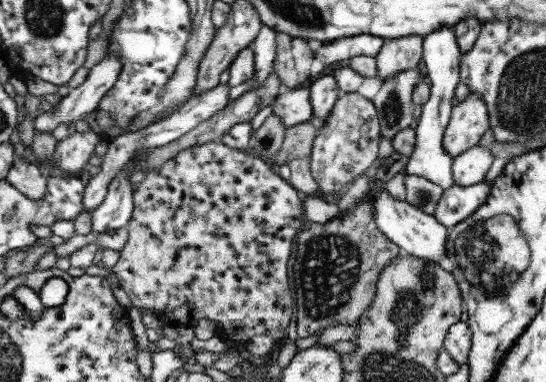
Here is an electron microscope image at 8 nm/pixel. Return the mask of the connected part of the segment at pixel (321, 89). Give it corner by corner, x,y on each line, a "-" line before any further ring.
336,72
322,75
311,86
312,101
315,111
313,122
323,126
328,122
333,111
337,108
338,100
343,94

